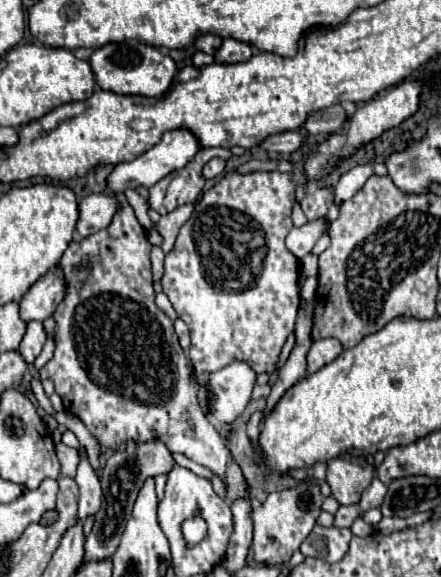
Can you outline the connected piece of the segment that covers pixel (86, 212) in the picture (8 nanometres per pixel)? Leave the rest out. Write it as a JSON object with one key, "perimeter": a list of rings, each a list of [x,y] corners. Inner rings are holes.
{"perimeter":[[[91,194],[79,200],[79,220],[77,232],[81,236],[91,236],[111,224],[113,212],[117,212],[117,202],[107,194]]]}

